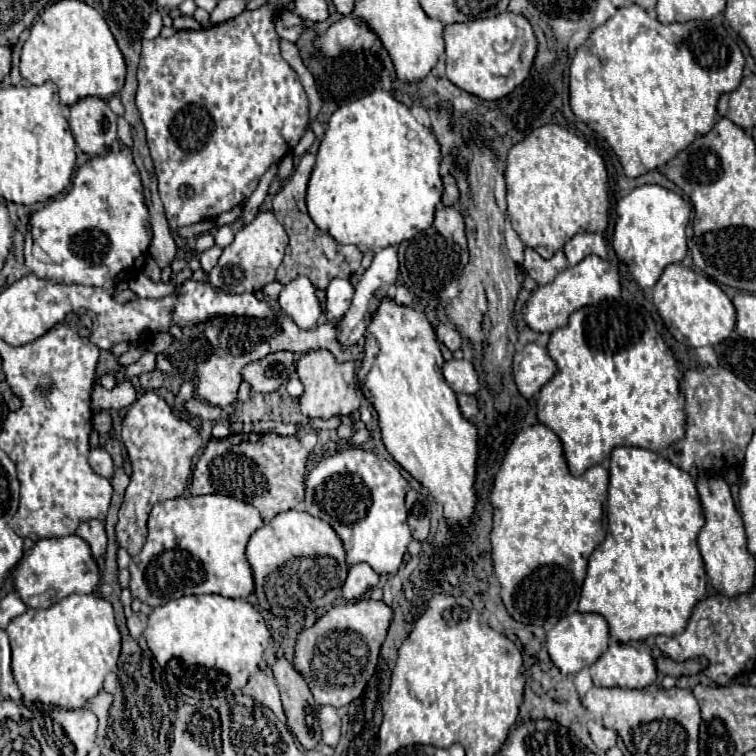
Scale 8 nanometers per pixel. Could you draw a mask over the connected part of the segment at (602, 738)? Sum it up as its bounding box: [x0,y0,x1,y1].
[587,721,617,751]

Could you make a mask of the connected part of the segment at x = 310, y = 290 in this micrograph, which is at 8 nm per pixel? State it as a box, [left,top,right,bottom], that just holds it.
[279,275,323,329]

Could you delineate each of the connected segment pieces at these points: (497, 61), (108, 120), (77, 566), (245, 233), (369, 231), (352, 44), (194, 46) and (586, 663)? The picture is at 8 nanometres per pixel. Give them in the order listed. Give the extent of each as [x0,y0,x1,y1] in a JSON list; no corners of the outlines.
[[443,13,537,101],[69,97,117,157],[13,535,101,609],[209,211,287,293],[307,91,443,249],[317,15,377,57],[135,3,309,229],[547,613,609,675]]

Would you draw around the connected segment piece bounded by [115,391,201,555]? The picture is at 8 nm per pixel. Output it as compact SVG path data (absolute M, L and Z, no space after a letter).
M145 391L133 401L131 411L127 409L127 415L121 423L121 439L127 447L133 475L125 491L115 533L119 547L127 549L129 555L137 555L145 545L147 517L151 507L159 501L183 495L191 475L193 455L197 455L201 449L201 435L189 421L179 417L163 397L159 397L155 391Z

